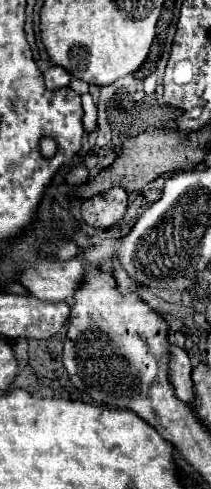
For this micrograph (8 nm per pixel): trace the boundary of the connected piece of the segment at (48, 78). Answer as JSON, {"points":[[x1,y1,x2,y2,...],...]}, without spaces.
{"points":[[50,67,46,73,44,73,44,83,48,89,62,89,62,87,68,87,70,83,70,75,66,75,66,71,62,71,60,67]]}

